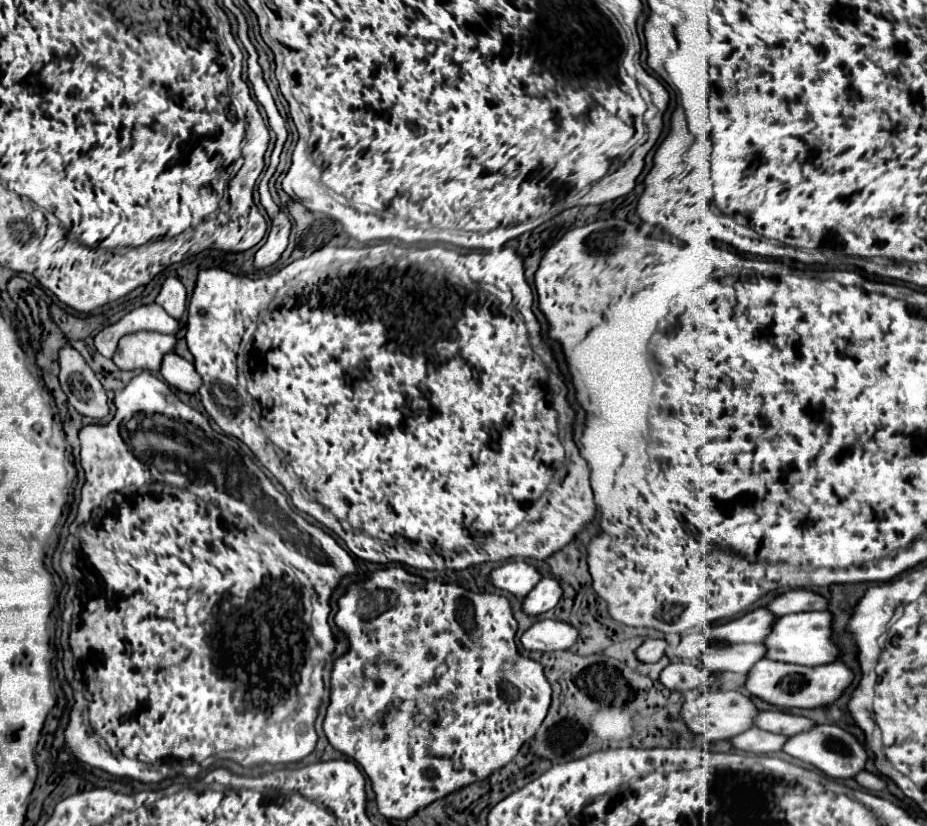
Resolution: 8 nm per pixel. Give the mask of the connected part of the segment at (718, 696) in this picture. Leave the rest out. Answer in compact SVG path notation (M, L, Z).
M710 690L700 694L694 702L684 702L682 704L682 722L686 724L688 730L692 732L700 732L700 736L706 742L716 742L716 740L726 740L732 738L744 730L748 730L752 726L752 716L756 716L760 710L754 706L754 702L740 694L740 692L722 692L722 690Z

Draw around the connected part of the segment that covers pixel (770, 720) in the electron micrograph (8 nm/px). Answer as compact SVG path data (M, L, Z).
M764 710L754 718L754 726L766 732L776 732L784 736L798 734L800 730L808 730L808 726L814 726L810 718L788 714L788 712L778 712L778 710Z

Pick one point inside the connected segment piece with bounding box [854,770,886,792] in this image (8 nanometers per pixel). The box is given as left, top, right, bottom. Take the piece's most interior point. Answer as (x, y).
(865, 779)

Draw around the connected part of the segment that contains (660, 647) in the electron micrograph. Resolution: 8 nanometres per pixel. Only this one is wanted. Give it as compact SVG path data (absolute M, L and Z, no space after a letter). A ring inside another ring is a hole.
M644 640L638 648L636 648L636 658L640 660L640 662L656 662L656 660L660 660L660 656L664 654L664 652L670 652L672 650L672 646L668 646L664 640Z

